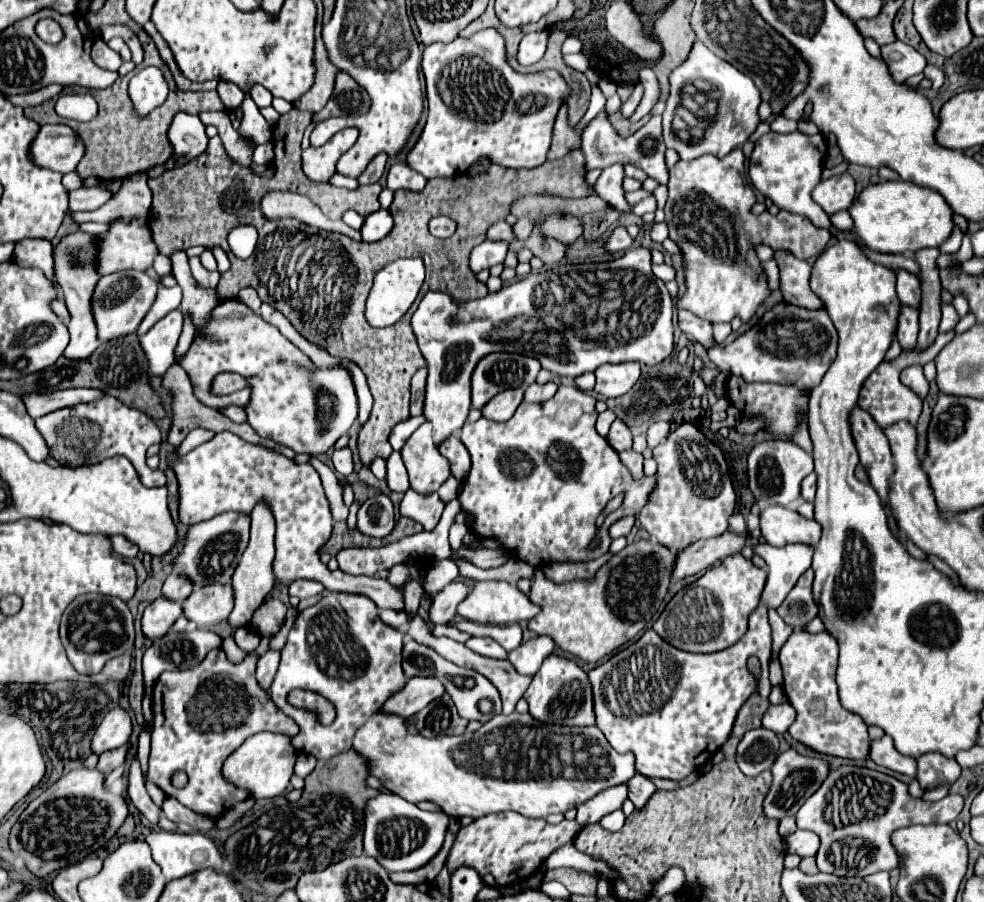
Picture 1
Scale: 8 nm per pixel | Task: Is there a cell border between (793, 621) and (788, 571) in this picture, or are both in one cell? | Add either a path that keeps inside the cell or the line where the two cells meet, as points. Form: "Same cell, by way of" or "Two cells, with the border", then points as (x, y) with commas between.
Two cells, with the border (777, 610), (787, 599), (788, 593), (794, 588), (798, 579), (811, 568)

